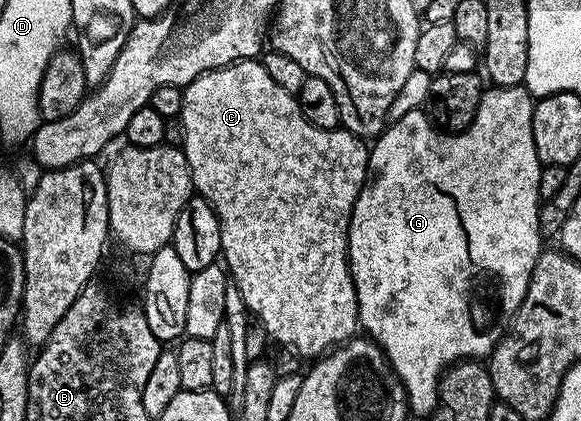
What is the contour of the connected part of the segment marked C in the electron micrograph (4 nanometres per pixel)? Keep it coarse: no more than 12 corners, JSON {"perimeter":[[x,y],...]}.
{"perimeter":[[261,60],[185,86],[184,152],[271,342],[360,329],[367,142]]}

